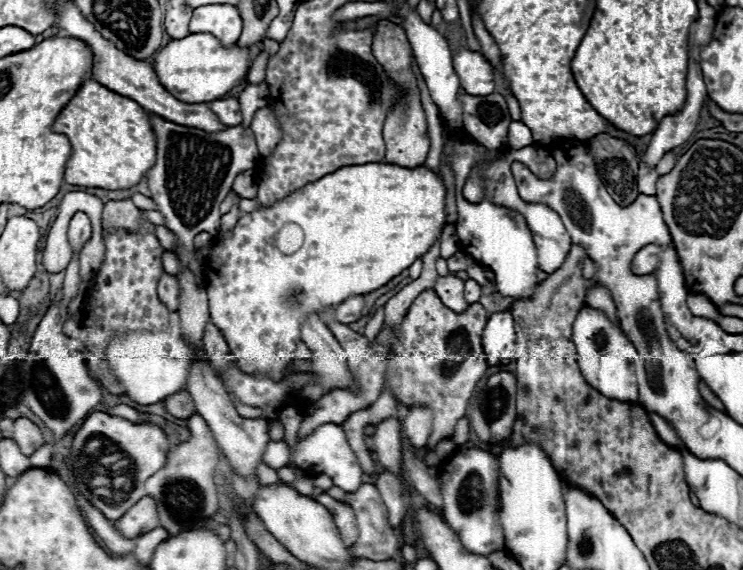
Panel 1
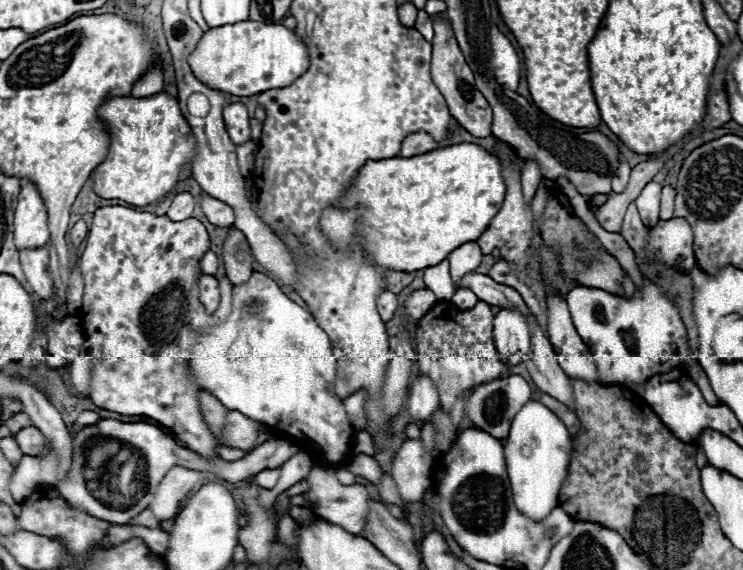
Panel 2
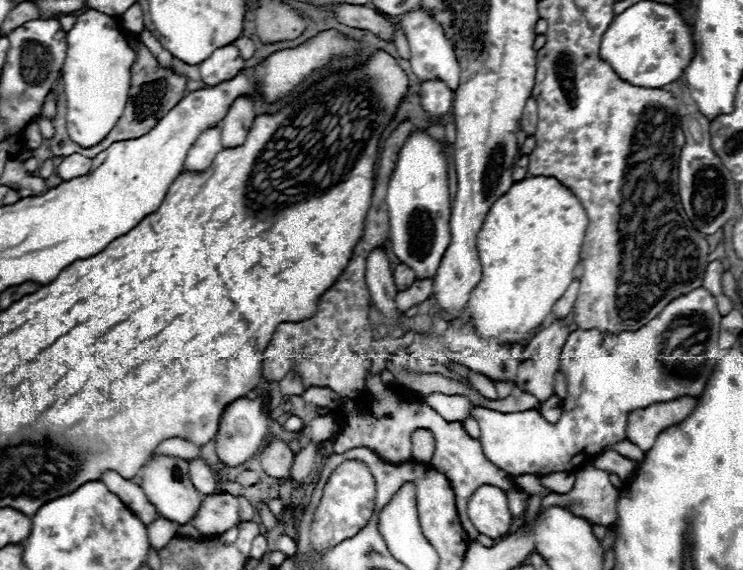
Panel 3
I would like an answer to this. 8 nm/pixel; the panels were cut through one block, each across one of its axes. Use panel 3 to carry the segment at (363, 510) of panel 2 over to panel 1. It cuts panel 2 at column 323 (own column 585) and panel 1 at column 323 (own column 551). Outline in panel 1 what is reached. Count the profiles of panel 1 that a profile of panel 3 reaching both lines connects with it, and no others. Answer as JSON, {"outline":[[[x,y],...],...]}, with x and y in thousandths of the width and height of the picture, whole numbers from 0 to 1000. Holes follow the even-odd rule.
{"outline":[[[431,867],[425,870],[425,881],[431,881],[450,909],[450,919],[458,933],[458,944],[463,951],[463,958],[474,958],[482,944],[482,926],[479,926],[479,909],[476,909],[476,898],[468,884],[463,881],[455,881],[450,874],[444,874],[441,867]]]}

